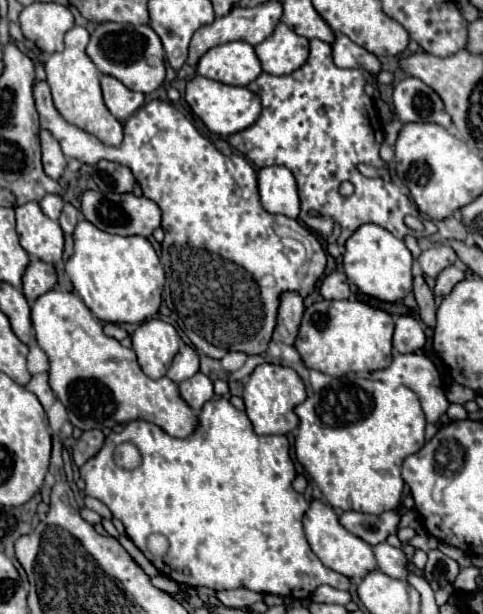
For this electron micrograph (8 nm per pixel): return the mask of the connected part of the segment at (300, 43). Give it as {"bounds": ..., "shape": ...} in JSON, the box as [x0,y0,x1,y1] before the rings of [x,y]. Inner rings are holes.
{"bounds":[255,22,309,76],"shape":[[[279,22],[271,36],[267,36],[255,52],[263,64],[263,70],[273,76],[293,74],[307,62],[309,54],[309,40],[295,34],[287,24]]]}

